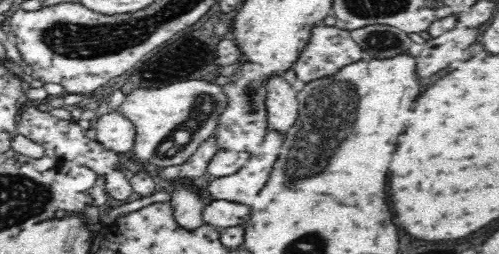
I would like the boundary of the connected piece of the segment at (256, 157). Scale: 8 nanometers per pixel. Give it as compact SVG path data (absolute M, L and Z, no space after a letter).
M268 129L264 143L258 151L249 154L248 161L236 173L215 178L208 185L208 193L214 200L252 205L255 195L266 185L272 165L276 163L278 151L282 148L285 135Z

